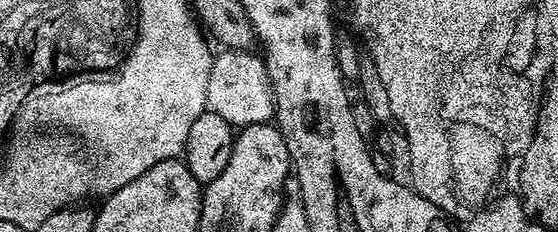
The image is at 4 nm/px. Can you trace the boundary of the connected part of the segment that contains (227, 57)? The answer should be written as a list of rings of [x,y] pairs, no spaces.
[[[221,50],[212,60],[210,85],[206,85],[207,110],[218,113],[234,129],[272,123],[276,114],[268,70],[263,58],[252,54],[251,50]]]

